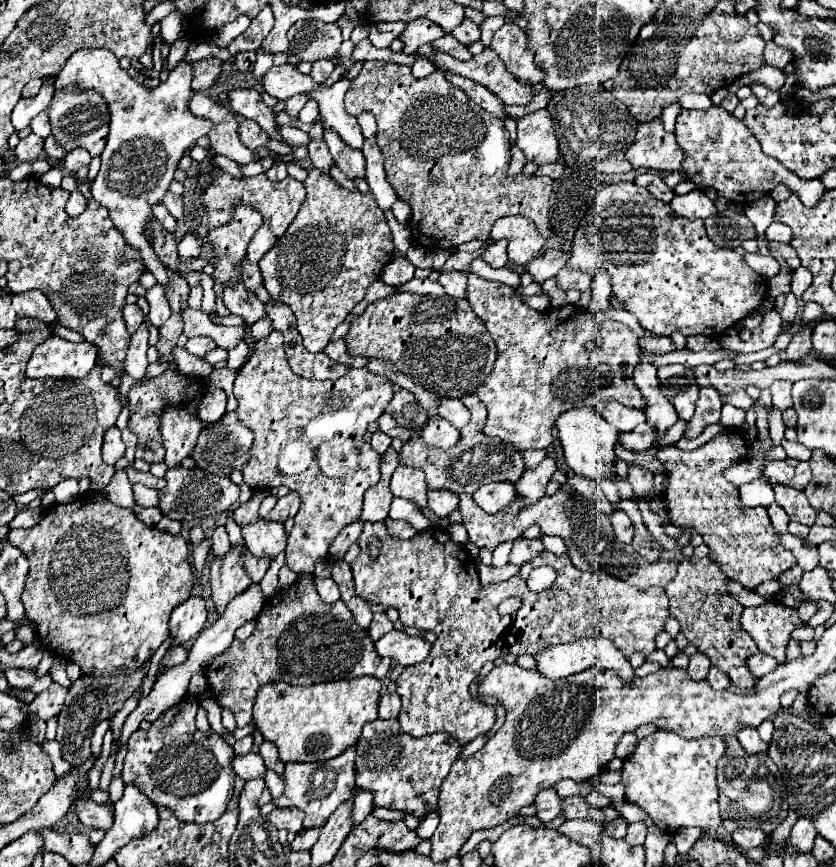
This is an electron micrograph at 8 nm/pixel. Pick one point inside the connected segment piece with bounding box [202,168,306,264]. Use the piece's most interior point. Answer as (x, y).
(279, 202)

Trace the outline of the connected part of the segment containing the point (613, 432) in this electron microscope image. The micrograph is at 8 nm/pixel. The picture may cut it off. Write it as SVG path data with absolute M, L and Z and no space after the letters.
M574 408L570 412L564 412L558 418L556 428L562 440L566 464L576 472L576 476L582 476L582 478L586 476L592 480L608 480L616 474L614 472L614 462L616 462L614 446L618 440L618 430L612 424L608 424L602 416L598 416L594 408Z

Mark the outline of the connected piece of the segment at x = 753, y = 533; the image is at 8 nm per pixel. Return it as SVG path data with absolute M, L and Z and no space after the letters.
M722 432L696 450L662 448L656 458L668 474L668 490L664 494L668 516L674 526L694 528L710 548L710 558L720 564L728 578L740 582L748 590L756 590L766 580L776 580L782 572L796 566L794 554L778 544L778 532L770 524L766 508L744 508L738 488L724 478L724 470L742 462L748 454L748 442L734 432Z

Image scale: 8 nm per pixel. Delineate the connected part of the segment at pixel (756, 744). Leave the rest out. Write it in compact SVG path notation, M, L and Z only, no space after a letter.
M742 728L742 732L738 732L738 740L746 748L748 754L758 754L758 752L768 750L768 744L760 738L756 728Z

